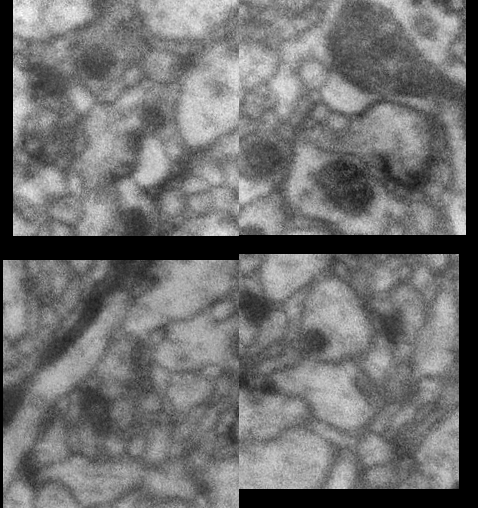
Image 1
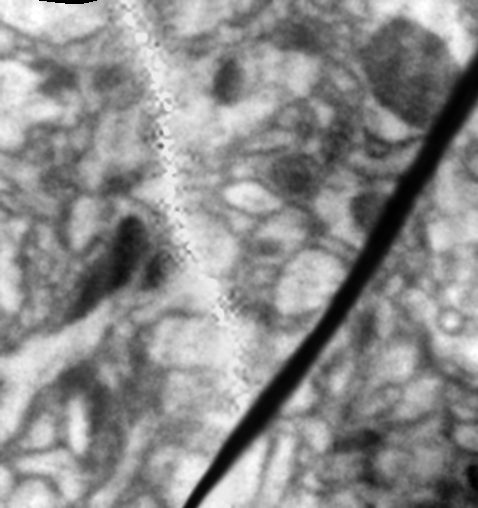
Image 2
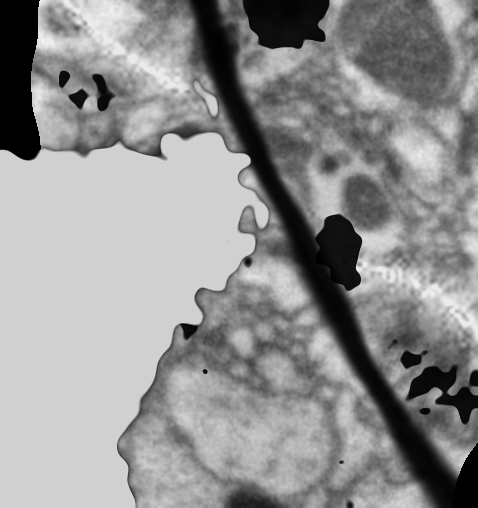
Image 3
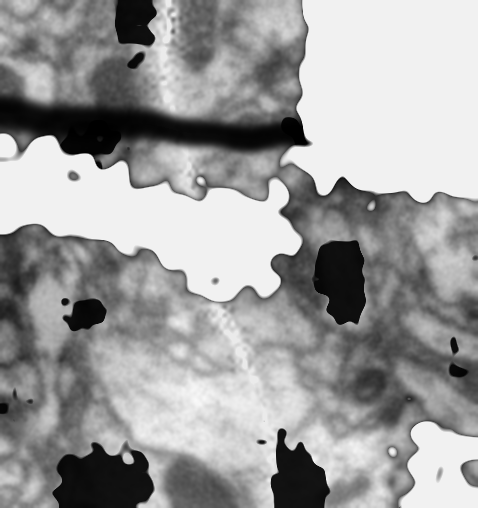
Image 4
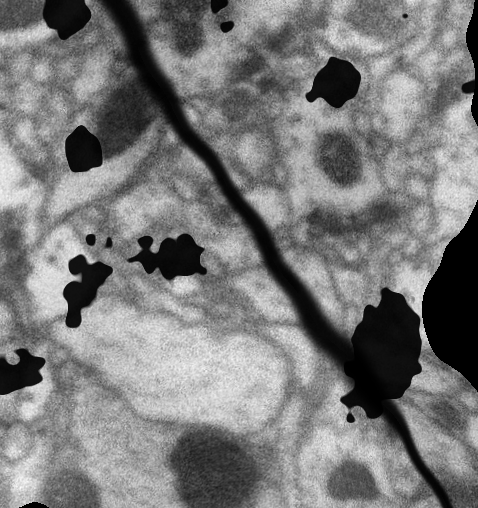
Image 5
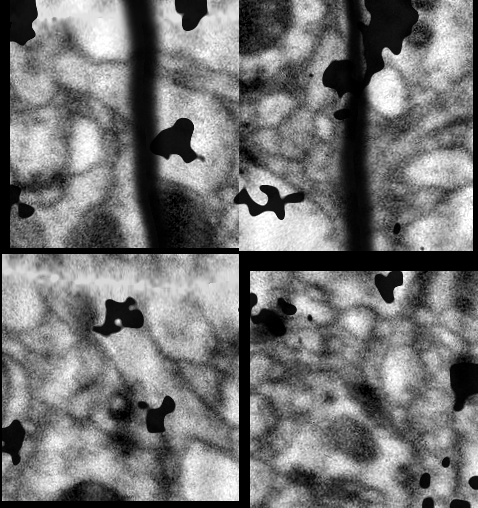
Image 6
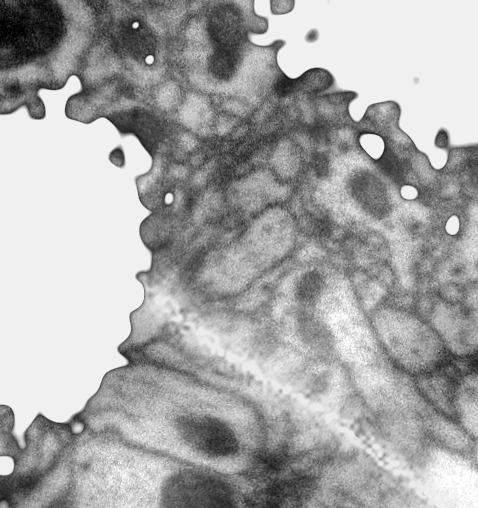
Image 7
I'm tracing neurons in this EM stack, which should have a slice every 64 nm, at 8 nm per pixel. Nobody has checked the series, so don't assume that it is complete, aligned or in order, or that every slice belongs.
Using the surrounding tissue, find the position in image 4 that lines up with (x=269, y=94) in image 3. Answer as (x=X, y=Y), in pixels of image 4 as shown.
(x=259, y=70)

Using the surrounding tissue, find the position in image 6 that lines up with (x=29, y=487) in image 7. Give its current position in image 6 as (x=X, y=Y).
(x=63, y=185)

